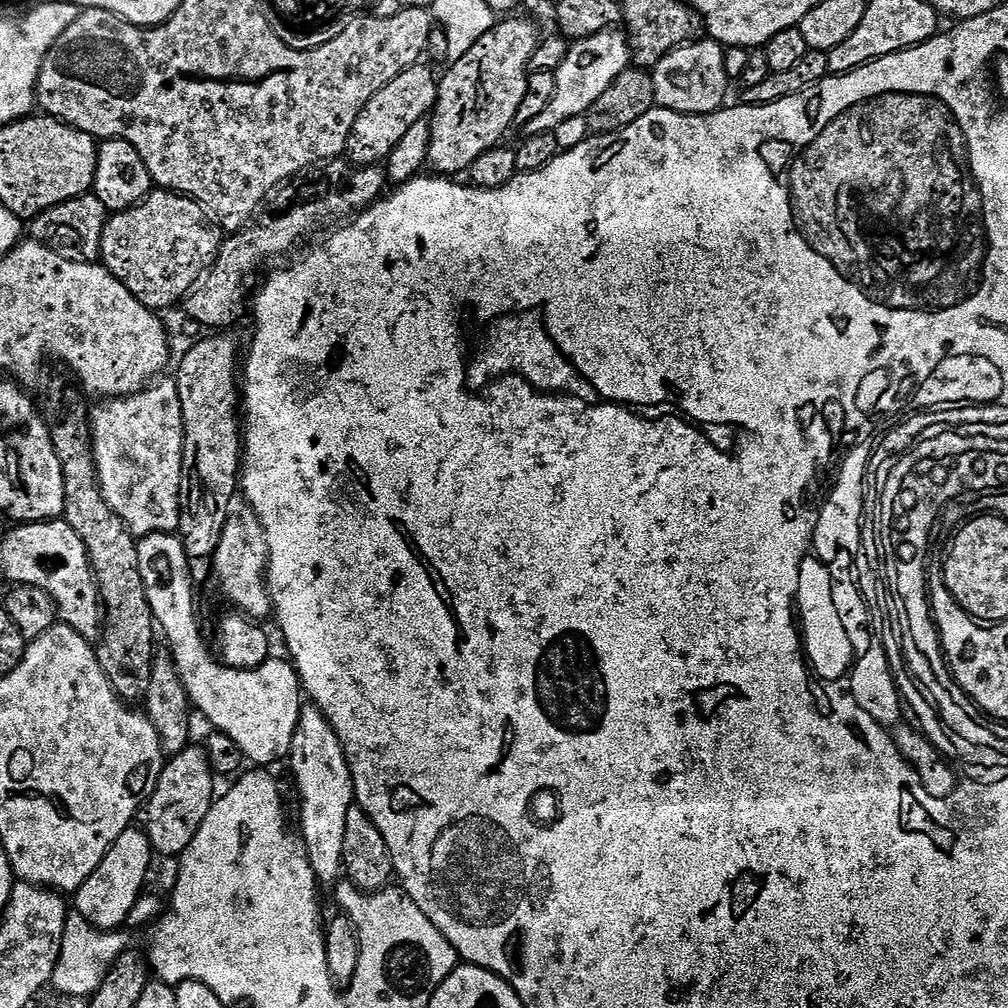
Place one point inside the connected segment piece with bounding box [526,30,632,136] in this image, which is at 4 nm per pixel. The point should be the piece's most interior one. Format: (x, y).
(593, 63)

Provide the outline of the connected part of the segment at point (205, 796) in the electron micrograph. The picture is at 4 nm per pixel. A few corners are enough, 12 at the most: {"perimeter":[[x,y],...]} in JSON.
{"perimeter":[[207,747],[165,763],[142,812],[157,857],[183,857],[217,795]]}

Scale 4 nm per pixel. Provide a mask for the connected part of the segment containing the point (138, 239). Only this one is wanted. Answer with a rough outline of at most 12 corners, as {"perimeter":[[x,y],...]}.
{"perimeter":[[154,190],[109,215],[104,267],[147,308],[181,303],[220,253],[197,200]]}

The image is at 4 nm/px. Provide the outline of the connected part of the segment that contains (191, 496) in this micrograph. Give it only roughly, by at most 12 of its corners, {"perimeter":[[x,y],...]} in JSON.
{"perimeter":[[208,334],[174,373],[178,537],[211,561],[237,499],[236,344]]}

